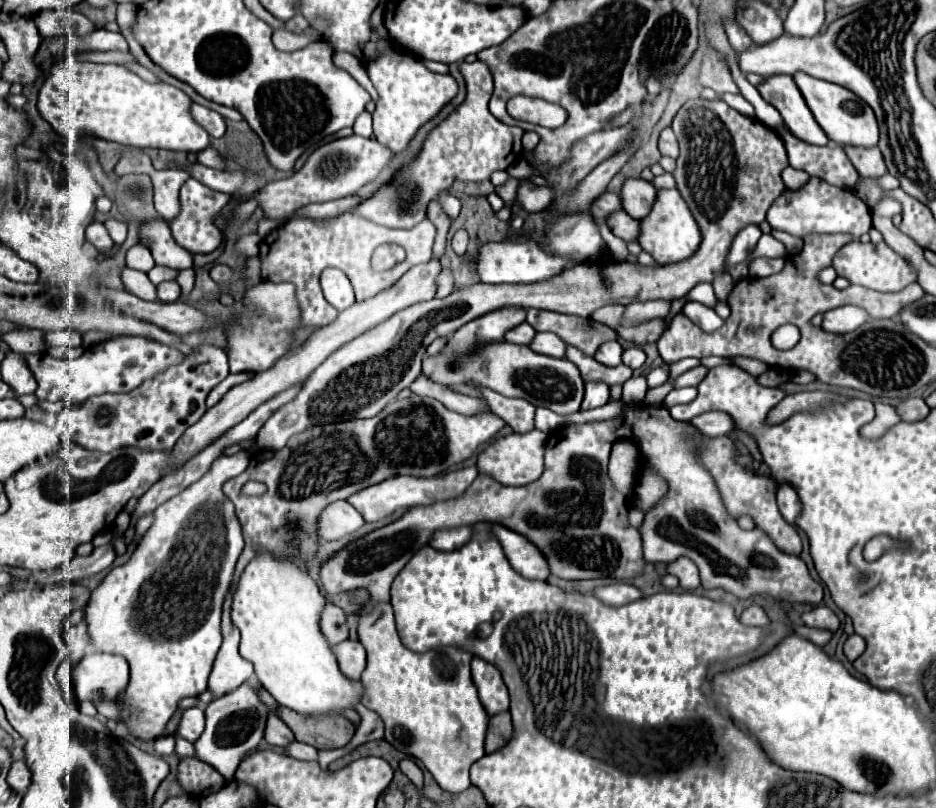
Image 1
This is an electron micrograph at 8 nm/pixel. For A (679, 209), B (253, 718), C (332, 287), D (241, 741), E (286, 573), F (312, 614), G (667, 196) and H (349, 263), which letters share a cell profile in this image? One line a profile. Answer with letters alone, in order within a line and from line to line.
A G
B D
C
E F
H

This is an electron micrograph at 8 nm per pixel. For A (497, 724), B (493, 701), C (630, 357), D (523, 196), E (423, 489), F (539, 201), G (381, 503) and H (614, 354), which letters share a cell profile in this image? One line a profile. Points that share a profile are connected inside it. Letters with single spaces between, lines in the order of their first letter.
A
B
C
D F
E G
H

